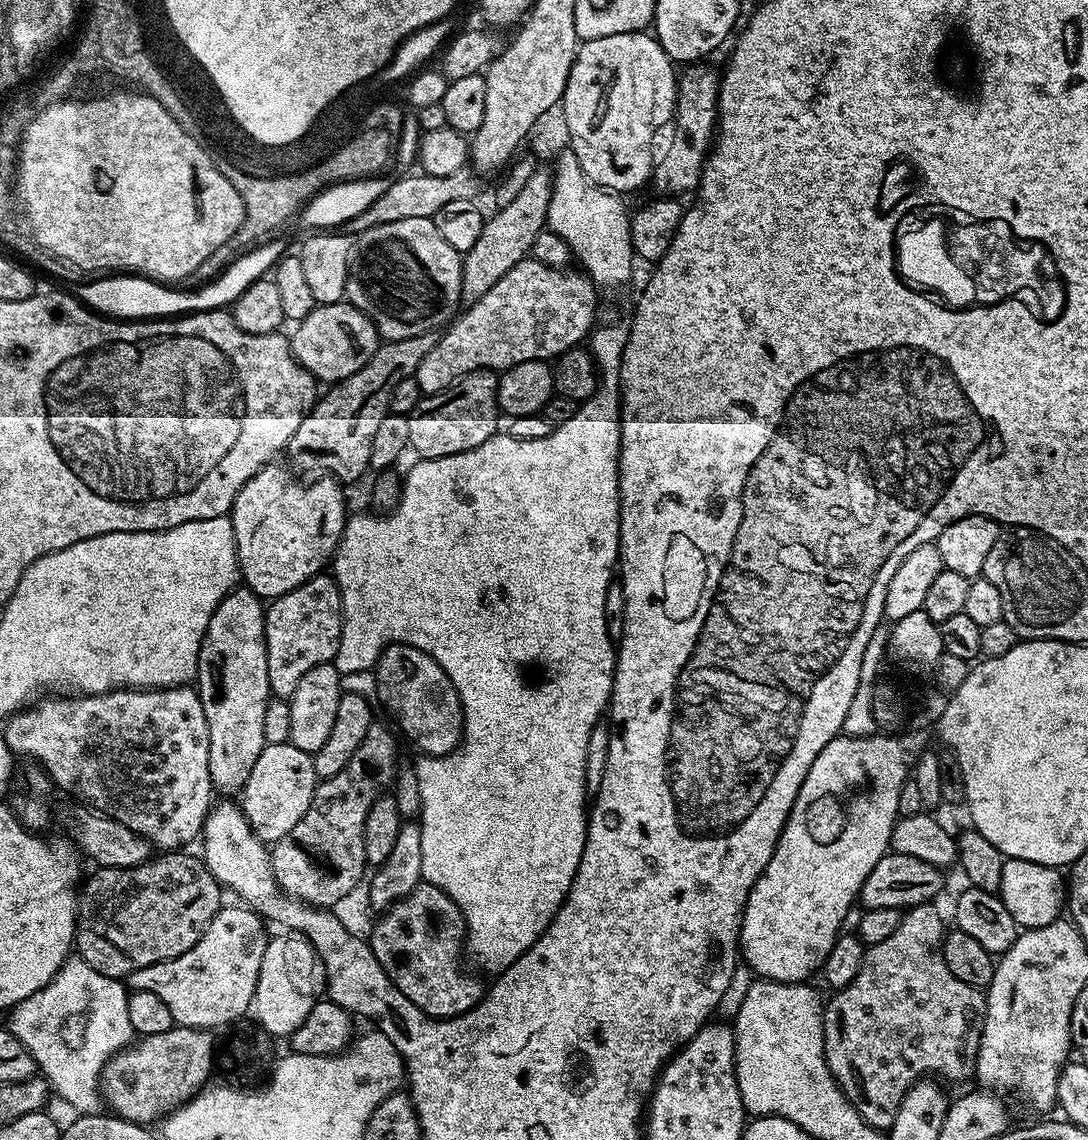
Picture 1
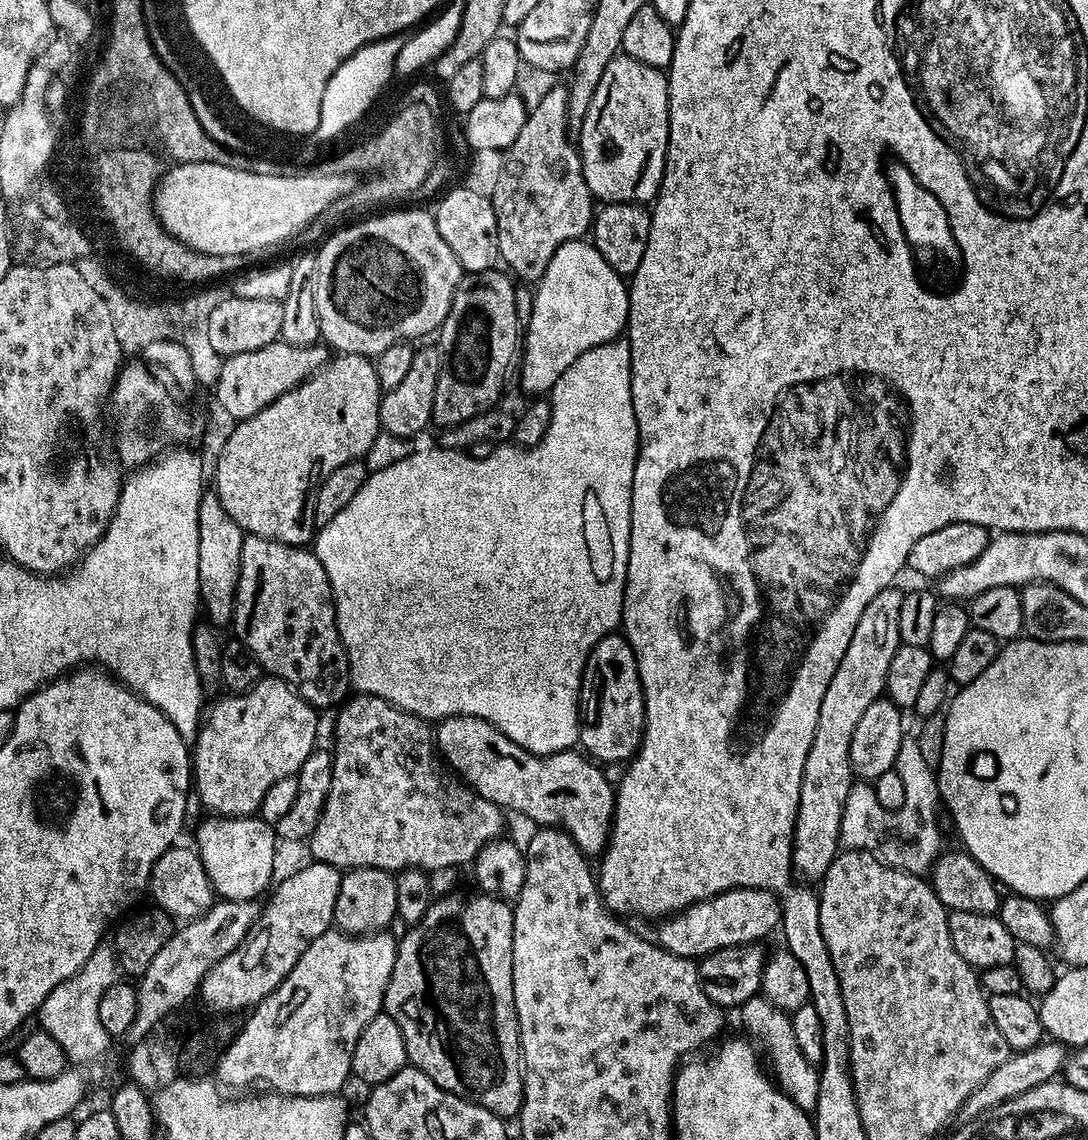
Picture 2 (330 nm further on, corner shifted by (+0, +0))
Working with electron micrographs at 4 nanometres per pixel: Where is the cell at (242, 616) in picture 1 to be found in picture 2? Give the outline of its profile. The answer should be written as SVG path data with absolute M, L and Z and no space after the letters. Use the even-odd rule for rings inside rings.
M205 491L198 506L198 586L203 615L208 615L207 621L214 626L231 625L245 535L238 522L226 514L215 491Z

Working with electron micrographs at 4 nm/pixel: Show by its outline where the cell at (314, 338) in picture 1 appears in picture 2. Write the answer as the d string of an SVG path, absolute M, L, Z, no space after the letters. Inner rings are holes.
M283 342L267 344L246 354L227 357L222 372L214 387L218 408L225 411L234 421L242 421L258 414L270 402L282 394L294 390L304 380L308 380L330 359L330 352L323 343L310 346L290 346Z

